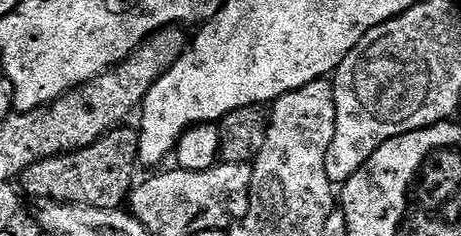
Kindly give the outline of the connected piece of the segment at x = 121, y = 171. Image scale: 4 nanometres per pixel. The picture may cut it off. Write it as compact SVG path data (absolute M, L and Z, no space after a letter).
M127 128L109 131L97 139L97 143L84 149L33 163L23 172L22 192L39 201L60 201L66 205L88 205L102 209L120 208L130 198L137 181L135 169L139 165L139 134L134 128Z

